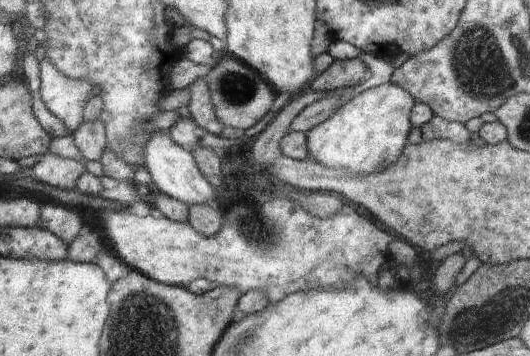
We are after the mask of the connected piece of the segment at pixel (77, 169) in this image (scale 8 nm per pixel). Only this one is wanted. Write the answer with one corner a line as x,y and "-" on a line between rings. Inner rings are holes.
49,151
45,152
32,169
31,178
60,189
74,188
79,176
87,172
83,161
64,158

